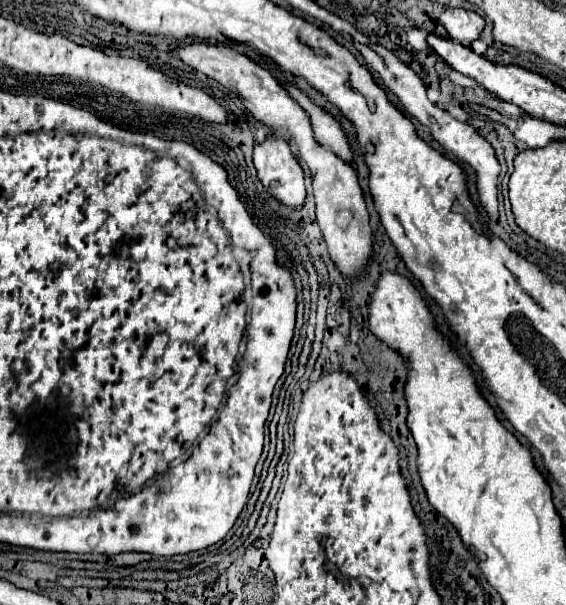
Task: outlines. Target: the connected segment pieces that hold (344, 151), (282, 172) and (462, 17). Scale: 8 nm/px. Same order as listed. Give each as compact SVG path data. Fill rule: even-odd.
M285 85L285 89L289 89L289 95L301 103L301 107L309 113L309 119L311 119L311 125L313 125L313 133L317 137L317 141L321 145L327 145L333 153L337 153L343 161L351 163L353 155L351 155L351 147L347 143L347 137L341 129L341 125L327 113L323 111L321 107L313 105L307 95L303 91L299 91L297 87L291 87L291 85Z
M269 135L263 143L255 143L253 163L259 181L265 185L267 193L289 209L305 207L305 185L303 169L289 151L285 139Z
M449 7L439 15L439 21L445 25L449 37L453 41L461 41L461 43L471 43L479 37L485 21L469 9L461 9L461 7Z

